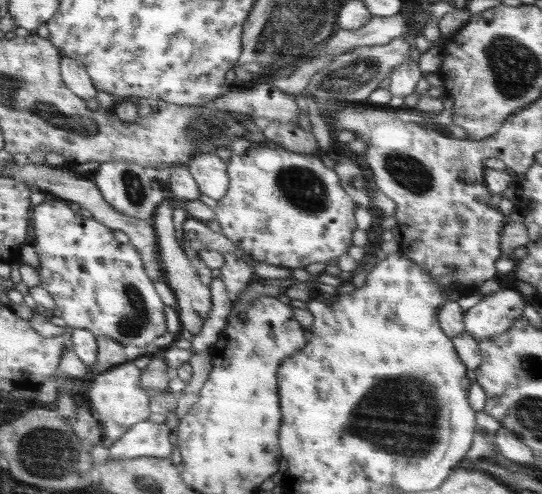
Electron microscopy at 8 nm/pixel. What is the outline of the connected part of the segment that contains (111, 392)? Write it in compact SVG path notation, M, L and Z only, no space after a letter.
M128 361L98 374L88 392L87 404L93 416L99 421L102 430L102 447L116 443L132 425L148 420L150 417L150 395L140 385L141 369L134 361Z

